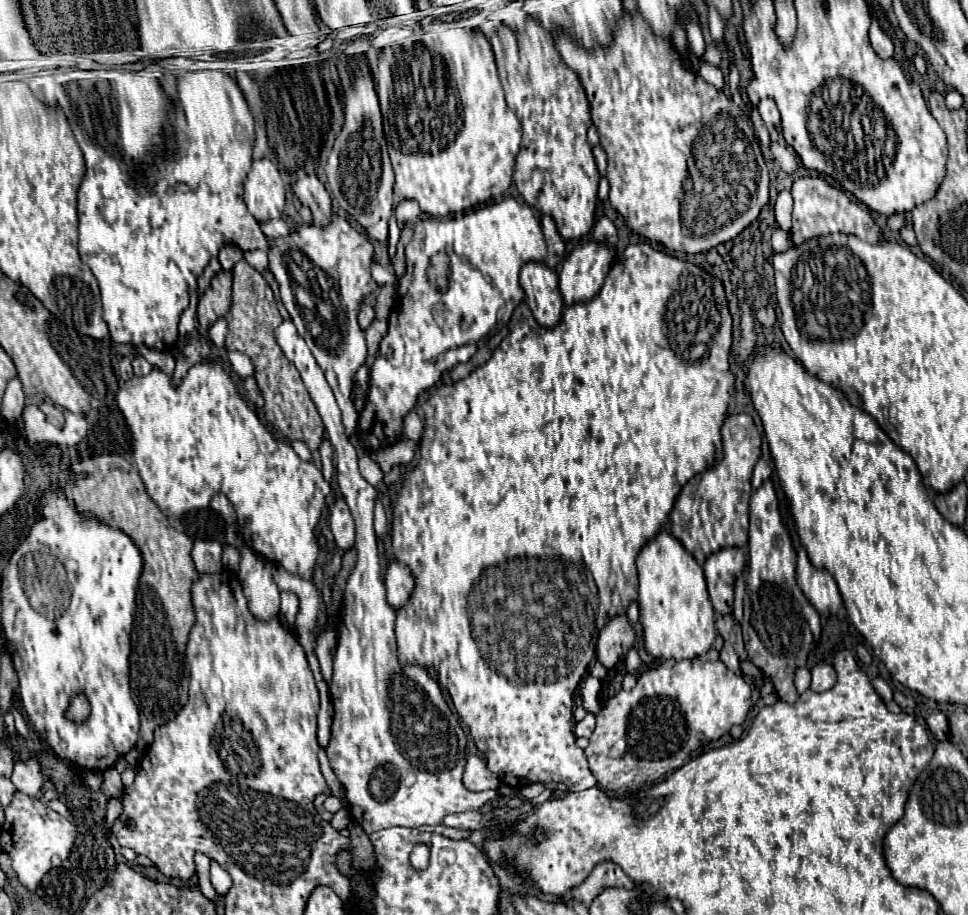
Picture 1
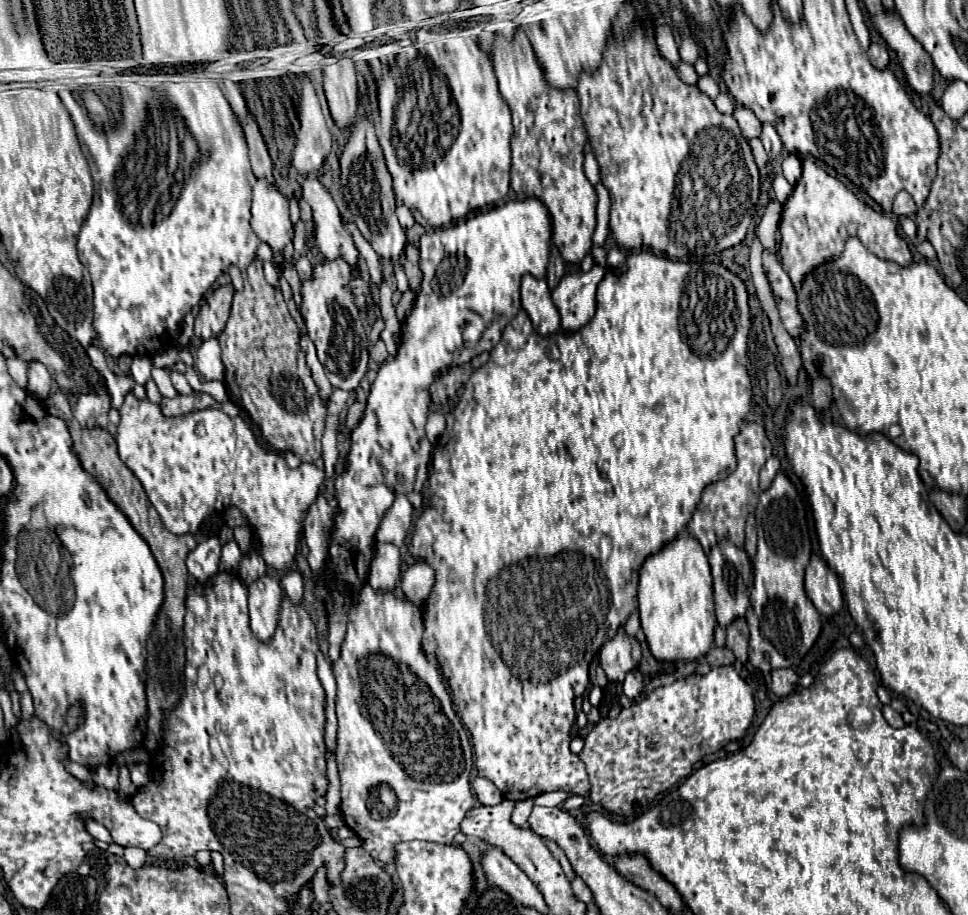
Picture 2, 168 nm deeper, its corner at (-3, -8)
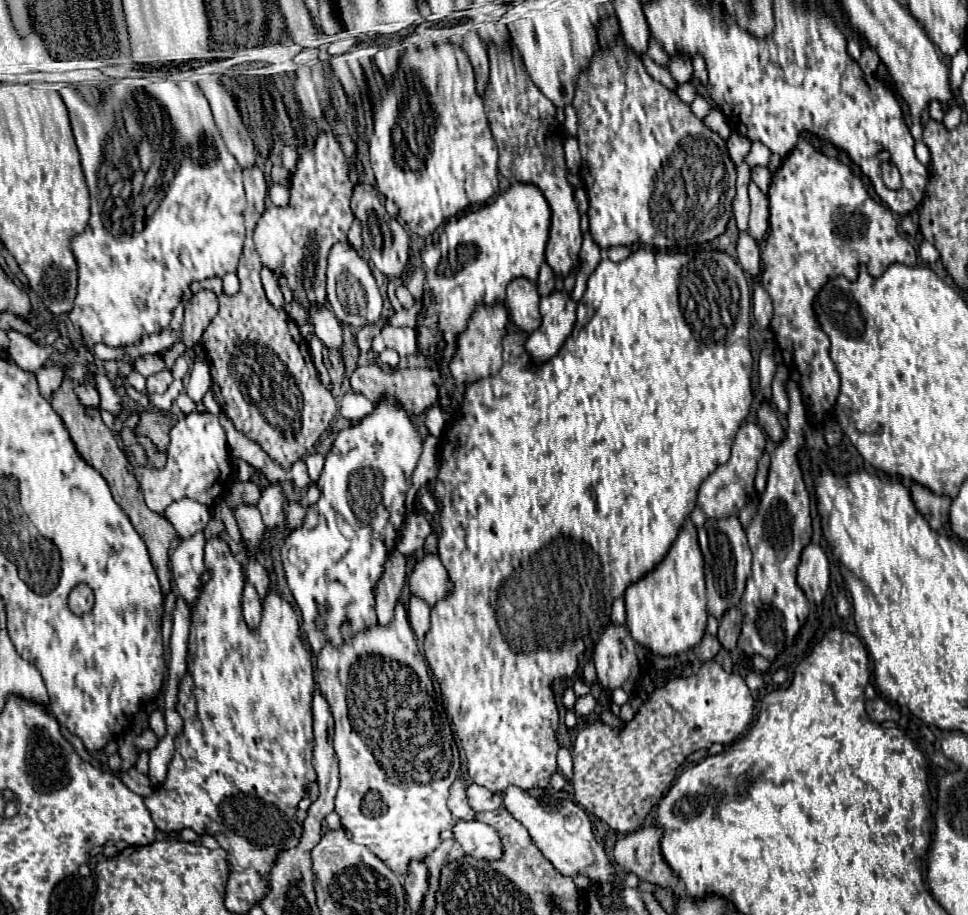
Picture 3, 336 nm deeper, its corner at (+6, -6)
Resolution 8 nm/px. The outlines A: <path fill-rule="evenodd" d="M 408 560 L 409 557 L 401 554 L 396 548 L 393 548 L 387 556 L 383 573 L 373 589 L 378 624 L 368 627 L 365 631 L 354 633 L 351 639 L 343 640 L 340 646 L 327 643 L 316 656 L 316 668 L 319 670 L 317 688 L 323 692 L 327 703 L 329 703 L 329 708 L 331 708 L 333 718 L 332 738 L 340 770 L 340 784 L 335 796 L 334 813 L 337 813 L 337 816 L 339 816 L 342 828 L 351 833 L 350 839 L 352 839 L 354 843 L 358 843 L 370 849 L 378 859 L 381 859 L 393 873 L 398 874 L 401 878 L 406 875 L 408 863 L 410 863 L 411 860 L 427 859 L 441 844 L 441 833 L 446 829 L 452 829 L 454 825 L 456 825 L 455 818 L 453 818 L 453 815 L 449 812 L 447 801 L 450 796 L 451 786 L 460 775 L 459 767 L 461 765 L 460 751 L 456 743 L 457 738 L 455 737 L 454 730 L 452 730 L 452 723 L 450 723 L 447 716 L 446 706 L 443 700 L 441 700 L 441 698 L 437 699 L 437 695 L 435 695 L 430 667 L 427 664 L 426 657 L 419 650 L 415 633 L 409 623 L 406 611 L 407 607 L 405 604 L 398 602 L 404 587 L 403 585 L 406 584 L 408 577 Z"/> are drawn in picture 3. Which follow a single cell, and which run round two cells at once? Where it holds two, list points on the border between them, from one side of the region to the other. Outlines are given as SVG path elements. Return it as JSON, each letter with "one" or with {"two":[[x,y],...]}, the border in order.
{"A":{"two":[[397,601],[393,608],[392,619],[387,624],[378,624]]}}

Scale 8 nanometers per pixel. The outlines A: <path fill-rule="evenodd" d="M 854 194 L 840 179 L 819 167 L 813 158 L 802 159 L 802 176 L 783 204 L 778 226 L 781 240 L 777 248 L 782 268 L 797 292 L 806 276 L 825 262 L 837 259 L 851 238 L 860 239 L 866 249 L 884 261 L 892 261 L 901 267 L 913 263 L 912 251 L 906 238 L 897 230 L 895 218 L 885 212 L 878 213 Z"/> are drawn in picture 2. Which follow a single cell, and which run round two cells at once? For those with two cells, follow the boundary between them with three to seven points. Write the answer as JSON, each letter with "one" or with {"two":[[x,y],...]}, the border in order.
{"A":"one"}

